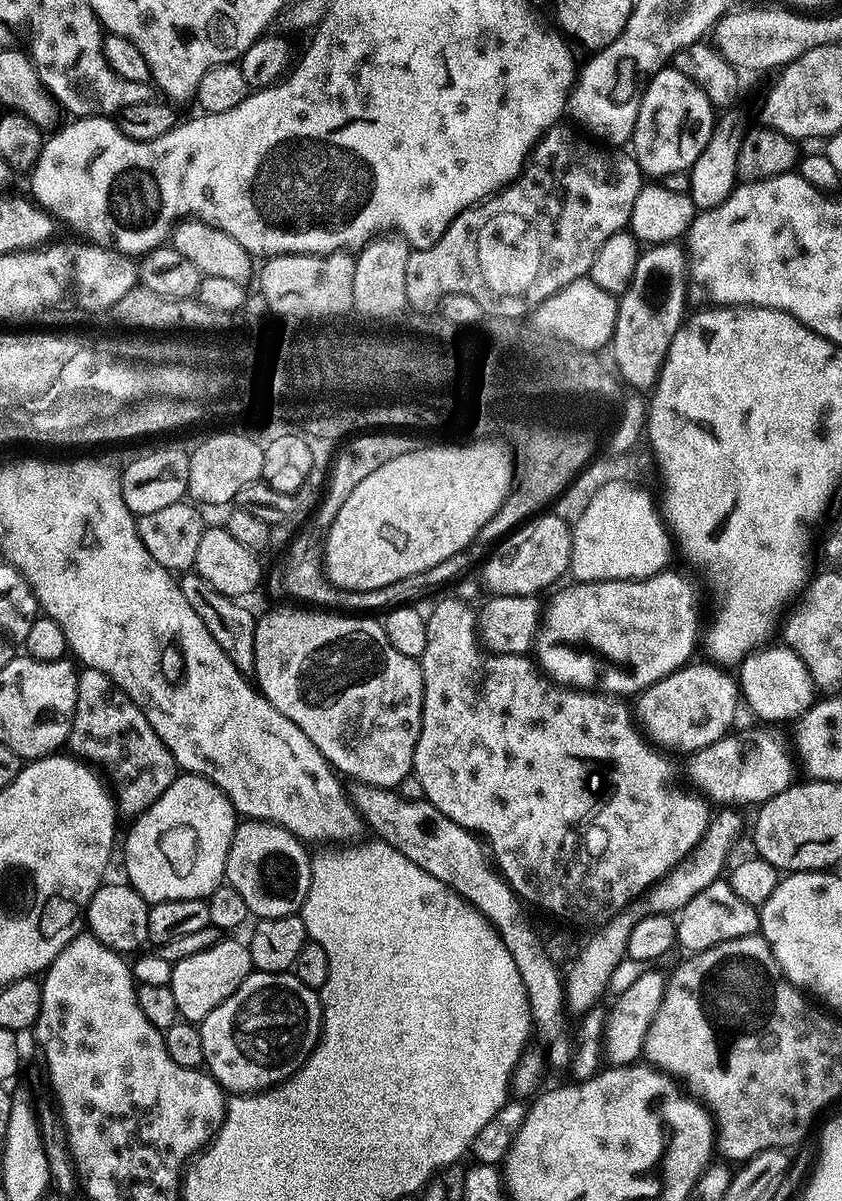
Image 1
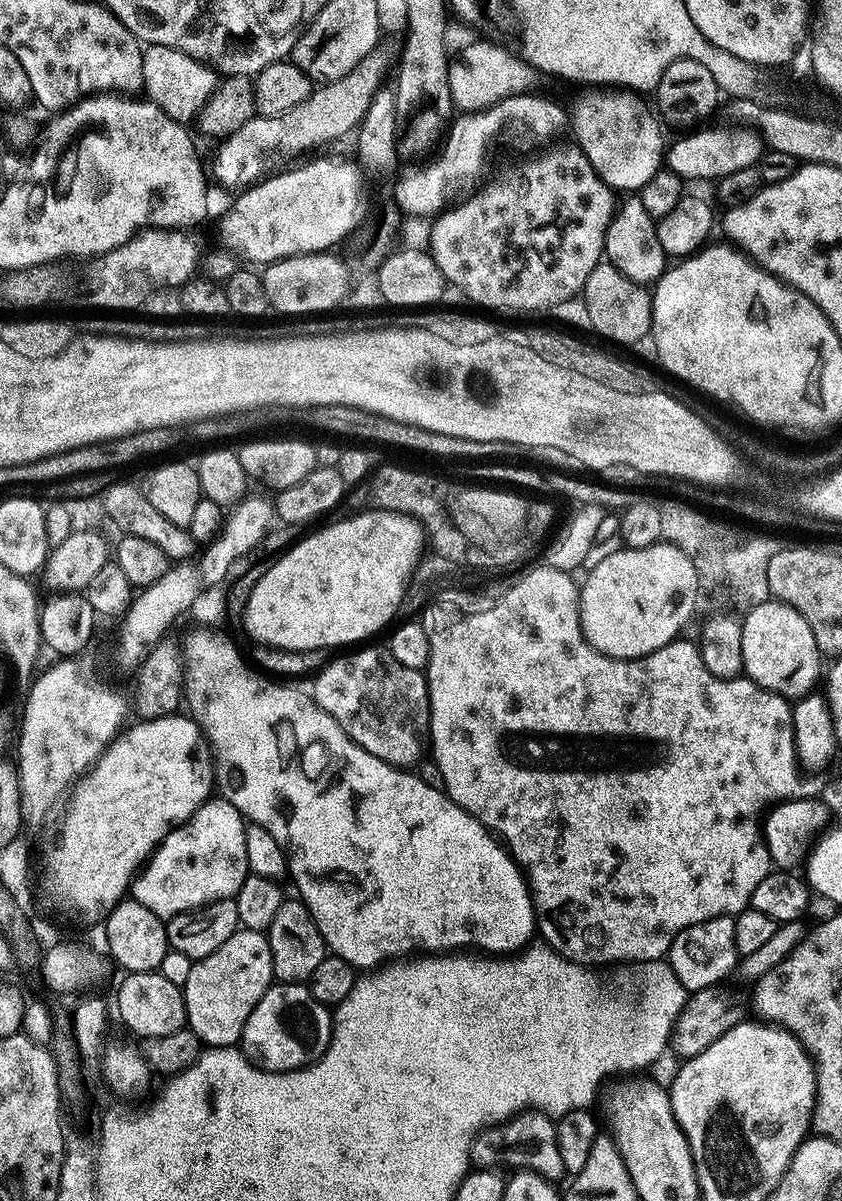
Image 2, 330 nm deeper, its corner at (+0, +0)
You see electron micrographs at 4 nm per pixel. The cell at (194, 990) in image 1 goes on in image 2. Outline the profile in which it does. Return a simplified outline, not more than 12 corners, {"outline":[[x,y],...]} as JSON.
{"outline":[[241,927],[195,961],[187,1027],[235,1045],[272,987],[270,942]]}

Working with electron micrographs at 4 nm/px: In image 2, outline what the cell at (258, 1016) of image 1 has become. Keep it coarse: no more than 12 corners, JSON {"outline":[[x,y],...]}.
{"outline":[[276,982],[239,1043],[265,1072],[313,1064],[332,1037],[329,1005]]}

